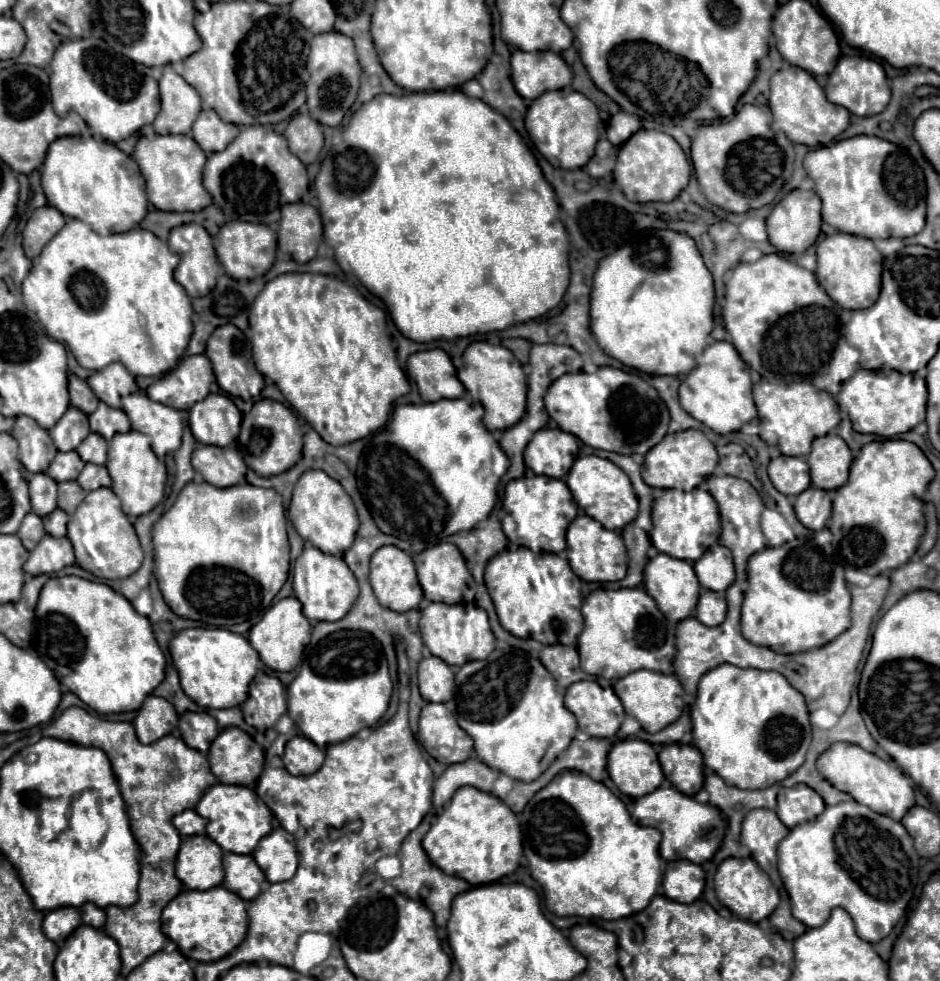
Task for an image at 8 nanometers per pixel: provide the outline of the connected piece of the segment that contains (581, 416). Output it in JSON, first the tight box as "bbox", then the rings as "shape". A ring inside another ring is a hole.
{"bbox":[544,367,670,455],"shape":[[[598,367],[596,373],[578,371],[578,373],[562,375],[558,381],[554,381],[554,385],[550,385],[544,397],[544,405],[546,405],[550,419],[554,419],[562,431],[576,435],[580,441],[584,441],[586,445],[594,449],[614,451],[622,455],[632,455],[632,453],[644,455],[658,441],[662,441],[670,423],[670,413],[666,409],[666,403],[660,399],[658,391],[640,375],[626,373],[614,367]]]}

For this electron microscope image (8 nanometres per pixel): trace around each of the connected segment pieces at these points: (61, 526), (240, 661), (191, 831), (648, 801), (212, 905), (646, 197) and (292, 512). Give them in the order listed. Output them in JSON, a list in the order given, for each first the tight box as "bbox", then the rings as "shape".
[{"bbox":[44,509,68,537],"shape":[[[56,509],[50,513],[50,517],[44,517],[44,529],[52,537],[66,537],[66,525],[68,525],[68,515],[62,509]]]},{"bbox":[168,629,260,709],"shape":[[[182,629],[168,647],[180,685],[196,705],[206,709],[228,709],[246,701],[248,685],[258,671],[260,657],[244,635],[228,629]]]},{"bbox":[172,809,206,837],"shape":[[[186,809],[180,815],[176,815],[172,819],[174,827],[178,829],[178,833],[182,837],[190,837],[190,835],[202,835],[204,827],[206,827],[206,819],[198,817],[198,813],[194,809]]]},{"bbox":[632,787,726,863],"shape":[[[658,787],[656,791],[637,798],[634,802],[632,817],[638,825],[654,827],[662,833],[662,839],[672,845],[678,857],[686,857],[694,863],[704,863],[722,845],[726,833],[726,819],[712,805],[702,805],[694,797],[686,797],[674,787]]]},{"bbox":[162,887,248,961],"shape":[[[212,887],[206,891],[182,891],[166,905],[162,913],[162,933],[178,945],[178,951],[184,957],[194,961],[218,961],[230,955],[244,941],[246,931],[248,931],[248,913],[244,901],[236,893],[230,893],[224,887]]]},{"bbox":[614,131,692,203],"shape":[[[636,131],[618,151],[616,167],[614,167],[614,183],[622,189],[626,199],[636,203],[662,201],[668,203],[678,197],[678,193],[688,185],[692,175],[690,163],[680,149],[680,145],[662,131]]]},{"bbox":[288,471,358,555],"shape":[[[324,471],[302,473],[292,491],[288,515],[302,539],[310,541],[314,547],[330,555],[342,555],[354,543],[358,531],[358,517],[352,499],[342,489],[342,485],[336,479],[328,477]]]}]

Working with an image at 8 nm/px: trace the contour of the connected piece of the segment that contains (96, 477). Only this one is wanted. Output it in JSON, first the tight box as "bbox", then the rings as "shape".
{"bbox":[78,463,110,493],"shape":[[[86,463],[86,467],[82,469],[82,473],[78,475],[78,485],[90,493],[94,489],[100,489],[100,487],[110,487],[110,475],[106,473],[106,467],[104,465],[92,465],[92,463]]]}

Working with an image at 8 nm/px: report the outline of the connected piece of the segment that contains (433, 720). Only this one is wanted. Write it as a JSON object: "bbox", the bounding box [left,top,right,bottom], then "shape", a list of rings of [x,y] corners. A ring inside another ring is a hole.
{"bbox":[418,703,472,763],"shape":[[[428,703],[418,721],[418,741],[440,763],[462,763],[472,753],[472,737],[460,729],[446,705]]]}

